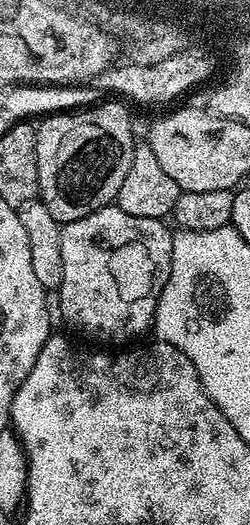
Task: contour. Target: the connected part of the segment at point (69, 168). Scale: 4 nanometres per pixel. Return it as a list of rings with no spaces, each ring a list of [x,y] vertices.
[[[120,100],[105,101],[102,105],[93,103],[76,111],[53,112],[44,118],[45,122],[37,125],[37,142],[35,155],[39,163],[39,199],[51,211],[59,223],[68,223],[83,219],[104,205],[116,202],[119,187],[127,179],[127,171],[133,158],[133,125],[129,122],[129,113],[120,105]]]

